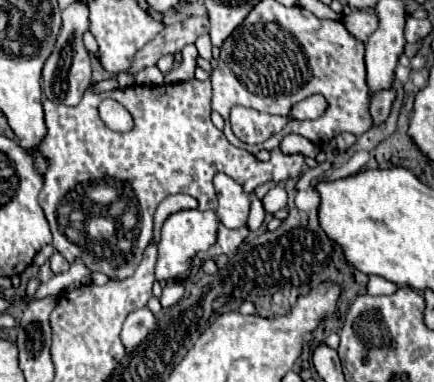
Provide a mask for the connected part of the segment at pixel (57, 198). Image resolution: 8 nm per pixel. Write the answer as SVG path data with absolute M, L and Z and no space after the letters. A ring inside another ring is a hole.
M189 80L189 82L161 84L161 86L129 86L129 88L123 88L123 90L119 88L119 90L111 90L111 92L93 92L93 88L89 86L87 92L83 94L83 100L81 100L77 106L53 104L53 102L45 100L45 102L43 102L43 108L45 108L47 134L45 134L45 138L39 142L37 152L41 152L41 154L47 158L47 172L45 172L45 186L43 186L41 194L39 194L39 204L41 204L41 208L45 210L45 216L47 216L47 220L49 220L51 234L53 234L53 246L55 246L55 250L57 250L67 262L73 262L75 258L81 258L89 268L91 268L91 264L93 264L93 266L97 266L99 270L103 270L111 280L115 280L115 278L127 278L127 276L131 276L131 274L135 272L137 264L139 264L141 258L143 258L143 250L147 248L147 244L151 242L151 236L153 236L153 214L155 214L155 208L157 208L159 202L165 200L167 196L183 192L183 194L193 196L193 198L199 202L199 210L215 210L218 207L217 195L215 188L213 188L213 176L215 176L215 172L225 172L225 174L231 176L235 182L239 182L239 184L245 188L247 194L253 194L255 188L257 188L259 184L263 184L263 182L269 182L269 180L281 182L281 180L287 180L287 178L299 178L299 172L301 172L301 166L303 166L303 156L285 156L281 150L277 150L277 152L273 152L273 156L271 156L269 162L259 162L259 160L257 160L253 154L249 154L247 150L239 150L239 148L235 148L233 144L229 144L229 140L225 138L225 134L223 134L219 128L215 128L213 122L211 122L211 82L209 82L209 80L205 80L205 82L201 82L201 80ZM105 98L113 98L113 100L117 100L119 104L123 104L123 106L129 110L129 114L133 116L133 124L135 124L133 130L129 130L129 132L115 132L115 130L109 130L109 128L105 126L105 122L99 118L99 112L97 112L97 106L99 106ZM103 176L105 176L105 178L113 178L113 180L127 182L127 184L133 188L133 192L135 192L135 198L137 198L137 204L139 204L139 216L137 216L139 226L131 226L131 228L129 228L129 234L127 234L127 232L121 232L121 228L117 226L117 222L115 222L115 220L109 220L109 218L101 218L101 216L95 216L95 220L93 220L91 216L81 216L81 218L79 218L79 216L75 214L75 208L71 208L71 204L67 204L67 194L69 194L71 190L75 190L79 184L89 184L89 182L95 182L97 178L103 178Z

